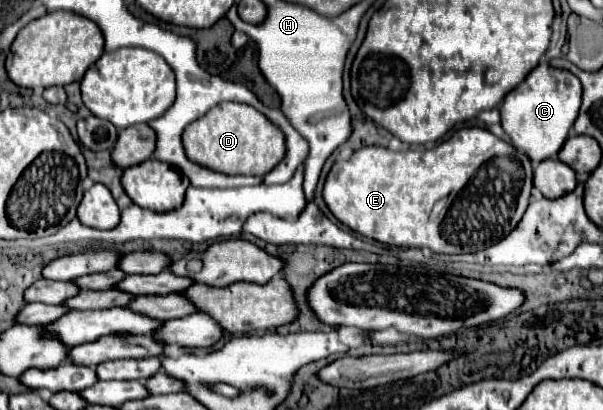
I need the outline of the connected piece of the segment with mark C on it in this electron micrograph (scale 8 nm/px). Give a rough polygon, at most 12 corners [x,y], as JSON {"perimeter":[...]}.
{"perimeter":[[546,59],[500,105],[536,165],[562,149],[582,85]]}

